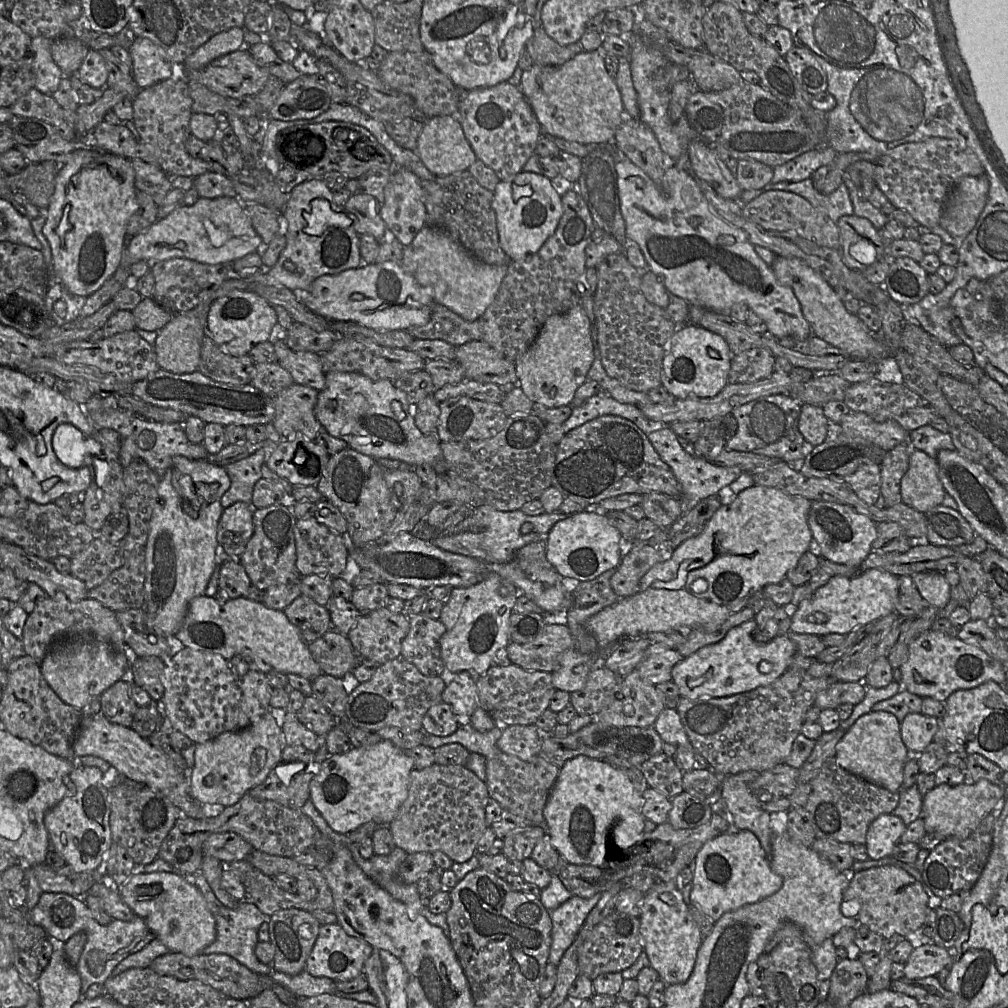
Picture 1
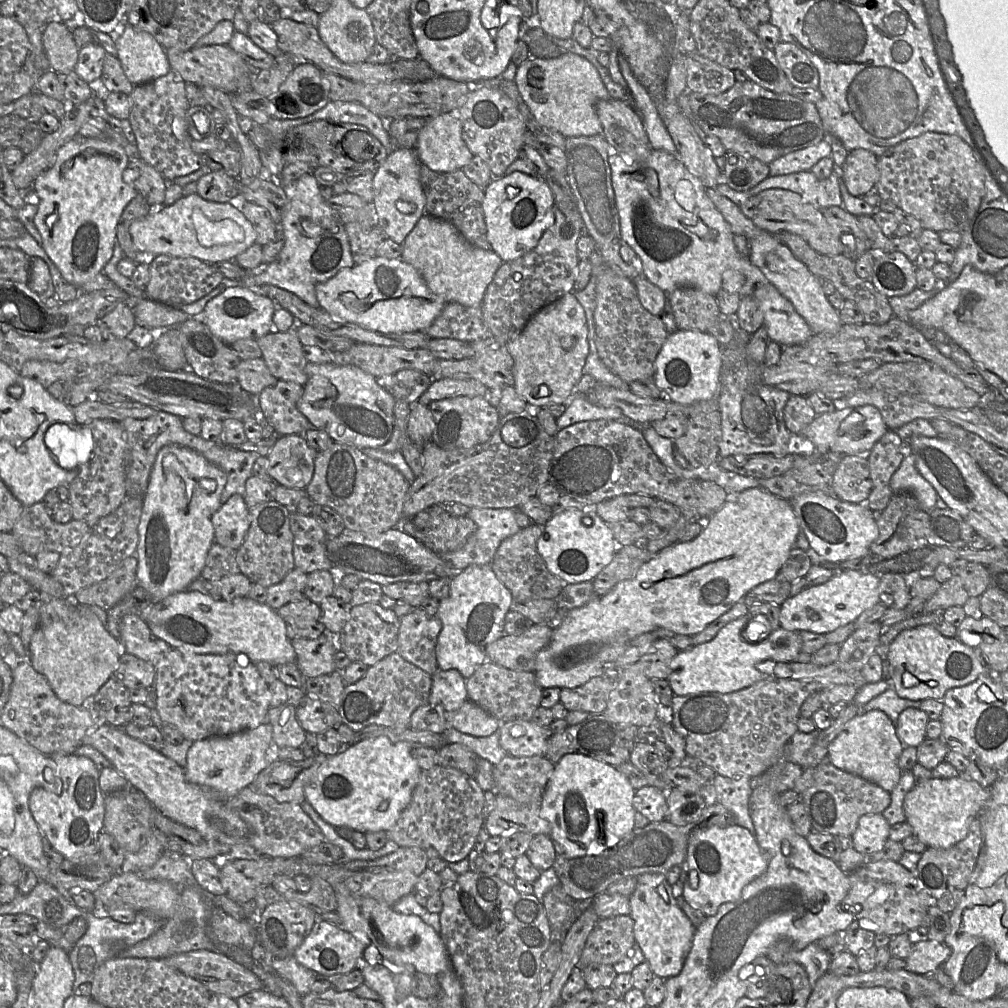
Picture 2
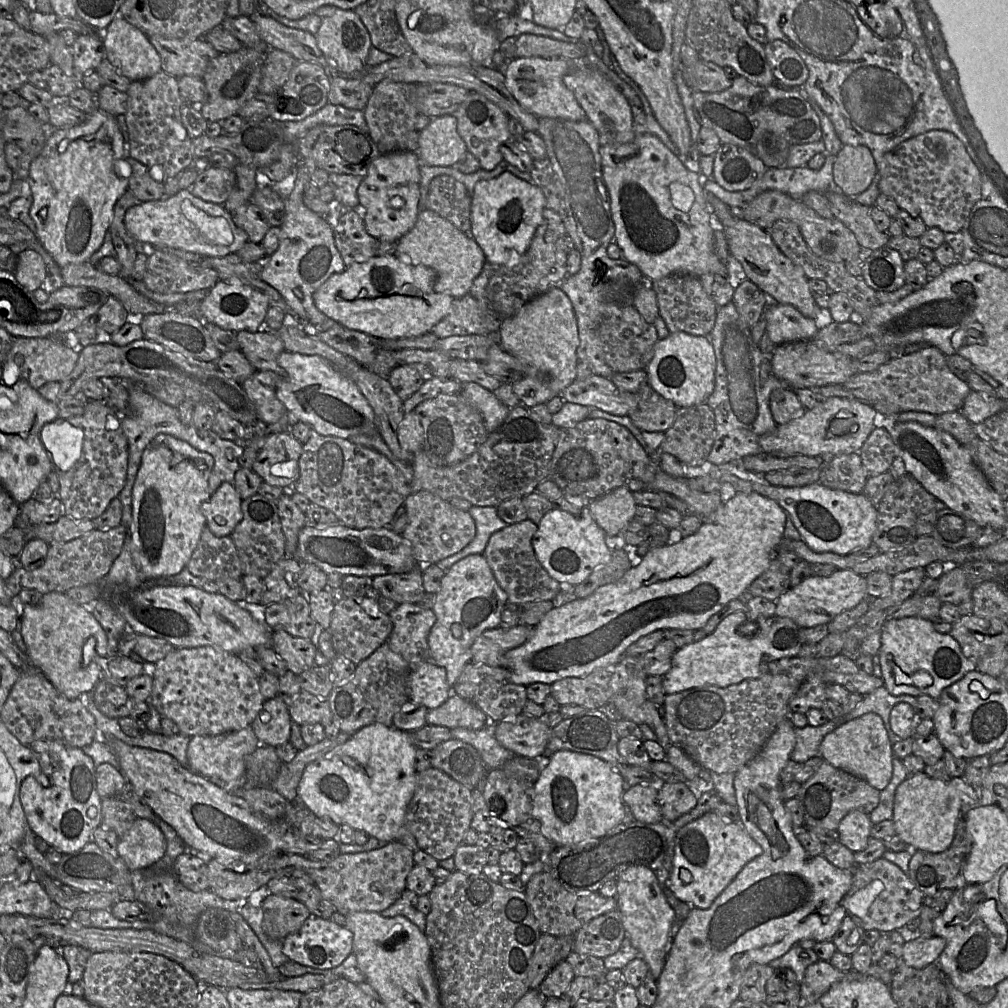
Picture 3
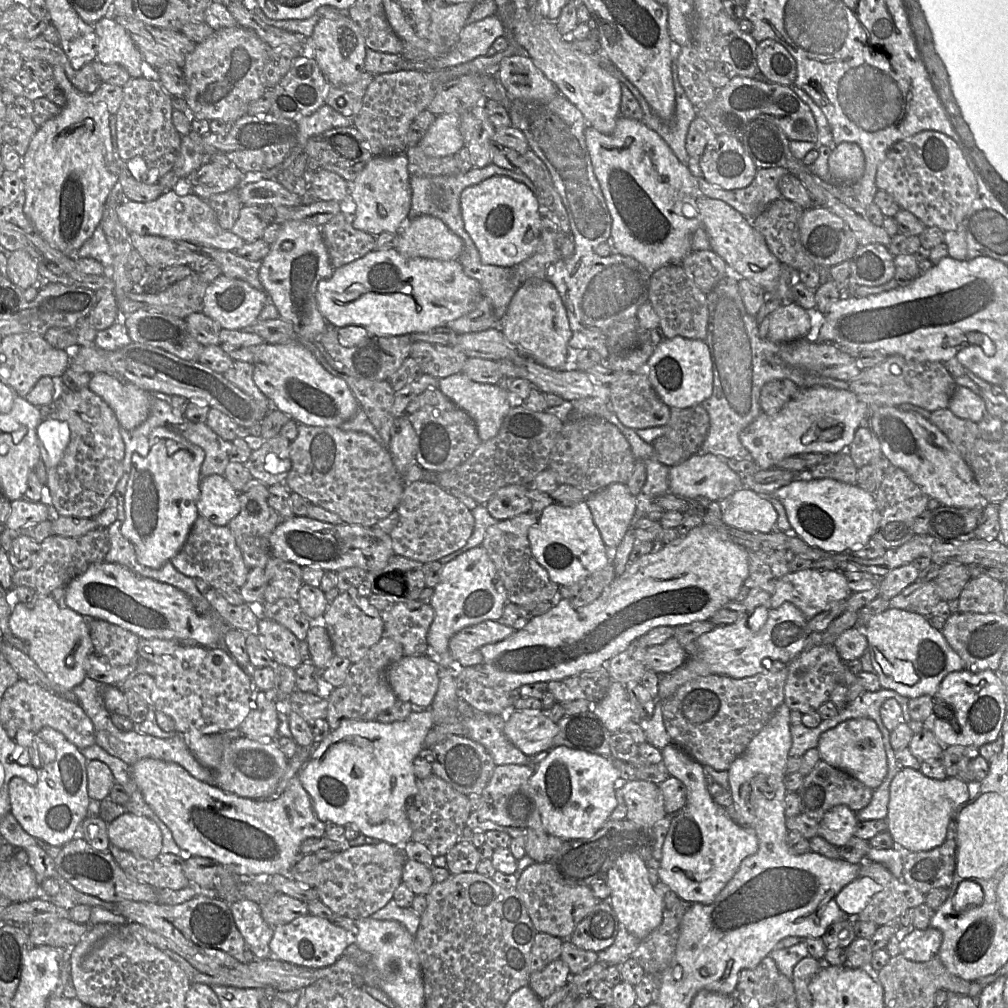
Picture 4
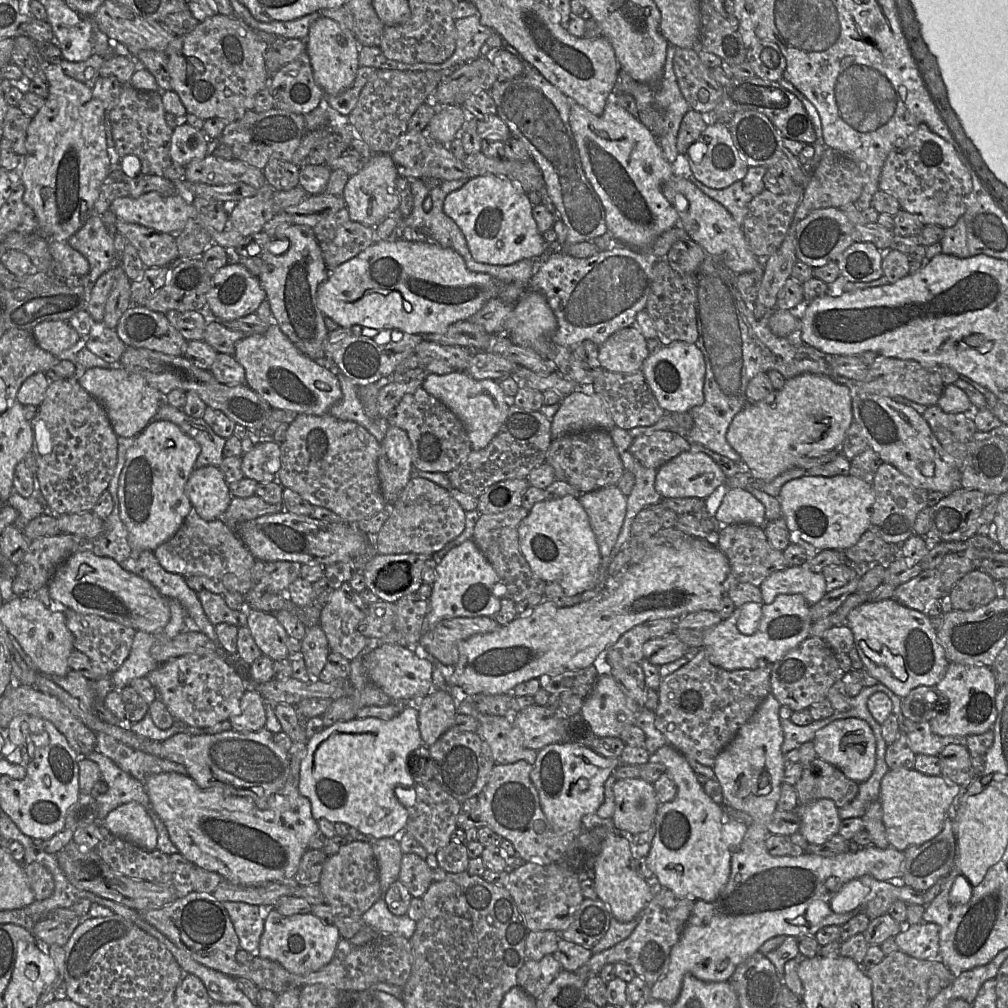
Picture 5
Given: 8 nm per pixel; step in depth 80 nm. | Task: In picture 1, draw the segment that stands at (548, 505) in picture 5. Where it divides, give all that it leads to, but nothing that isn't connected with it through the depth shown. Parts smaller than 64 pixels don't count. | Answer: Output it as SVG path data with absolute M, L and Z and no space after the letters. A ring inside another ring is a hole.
M582 511L567 516L552 527L546 536L545 554L562 578L586 582L617 568L624 555L624 541L605 514Z

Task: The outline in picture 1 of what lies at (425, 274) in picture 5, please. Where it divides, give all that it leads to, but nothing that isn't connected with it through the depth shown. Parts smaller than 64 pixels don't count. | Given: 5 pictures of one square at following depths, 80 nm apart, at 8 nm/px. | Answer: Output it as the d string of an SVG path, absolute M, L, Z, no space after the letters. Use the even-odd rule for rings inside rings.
M380 262L361 265L336 275L323 275L315 279L308 290L297 289L294 295L313 313L330 321L354 322L376 331L407 330L422 326L430 319L435 304L431 293L421 286L399 263Z

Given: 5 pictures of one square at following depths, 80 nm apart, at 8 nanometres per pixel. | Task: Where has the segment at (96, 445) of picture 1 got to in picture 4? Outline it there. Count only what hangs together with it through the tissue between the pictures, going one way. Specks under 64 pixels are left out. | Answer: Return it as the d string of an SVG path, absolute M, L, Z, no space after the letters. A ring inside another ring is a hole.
M44 418L37 427L40 460L47 469L56 467L61 461L70 440L70 429L66 422Z

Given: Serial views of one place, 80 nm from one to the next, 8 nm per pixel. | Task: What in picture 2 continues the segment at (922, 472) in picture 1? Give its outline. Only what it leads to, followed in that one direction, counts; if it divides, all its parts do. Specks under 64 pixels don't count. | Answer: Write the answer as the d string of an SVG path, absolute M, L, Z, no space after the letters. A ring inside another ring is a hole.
M907 451L893 474L890 485L893 493L908 492L915 496L920 509L929 512L936 507L938 494L935 488L919 473L915 466L915 457Z

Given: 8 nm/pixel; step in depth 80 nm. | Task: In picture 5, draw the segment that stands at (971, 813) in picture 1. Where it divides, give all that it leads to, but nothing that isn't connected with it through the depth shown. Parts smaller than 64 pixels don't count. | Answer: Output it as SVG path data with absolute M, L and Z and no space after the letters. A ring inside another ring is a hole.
M914 768L889 770L881 782L880 802L890 846L905 851L935 837L942 831L955 798L963 796L966 790L943 775L926 775Z

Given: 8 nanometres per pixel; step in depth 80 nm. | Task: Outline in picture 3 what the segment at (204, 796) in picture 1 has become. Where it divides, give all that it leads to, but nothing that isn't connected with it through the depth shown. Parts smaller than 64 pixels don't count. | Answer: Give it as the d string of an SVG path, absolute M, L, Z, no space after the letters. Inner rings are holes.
M251 727L216 736L193 736L187 749L189 769L205 778L216 777L226 783L231 792L245 787L245 760L260 745Z

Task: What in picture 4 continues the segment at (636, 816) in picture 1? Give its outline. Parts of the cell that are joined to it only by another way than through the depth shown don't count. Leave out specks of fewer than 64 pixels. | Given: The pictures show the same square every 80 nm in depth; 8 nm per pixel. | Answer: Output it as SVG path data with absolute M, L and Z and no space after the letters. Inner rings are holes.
M565 746L551 748L535 767L529 780L544 828L564 841L591 838L610 819L616 808L615 782L619 771L600 755Z

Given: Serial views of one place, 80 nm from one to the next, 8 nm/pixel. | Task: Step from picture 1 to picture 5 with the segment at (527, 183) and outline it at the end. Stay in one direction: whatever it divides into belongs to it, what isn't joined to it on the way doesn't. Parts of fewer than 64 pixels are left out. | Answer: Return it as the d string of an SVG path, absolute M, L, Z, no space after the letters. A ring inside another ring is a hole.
M494 174L468 179L461 188L448 194L443 203L444 213L461 229L474 260L490 265L511 265L521 260L536 259L545 255L547 243L537 228L532 208L528 195L517 183Z

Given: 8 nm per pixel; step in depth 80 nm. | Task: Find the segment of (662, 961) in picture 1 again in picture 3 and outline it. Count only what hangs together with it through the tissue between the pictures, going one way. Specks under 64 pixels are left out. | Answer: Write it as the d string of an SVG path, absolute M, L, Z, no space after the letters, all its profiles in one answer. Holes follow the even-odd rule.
M642 865L630 866L615 880L617 886L616 902L626 937L639 951L649 968L649 975L658 980L672 944L672 926L675 913L663 893L654 871Z

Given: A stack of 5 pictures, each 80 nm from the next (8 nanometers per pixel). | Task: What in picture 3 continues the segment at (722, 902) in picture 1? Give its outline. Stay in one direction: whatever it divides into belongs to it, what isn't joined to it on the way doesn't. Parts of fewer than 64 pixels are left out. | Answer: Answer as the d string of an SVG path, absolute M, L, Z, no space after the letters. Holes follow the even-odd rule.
M714 812L705 813L676 832L672 868L663 886L692 907L708 909L743 867L762 852L762 847L741 823L721 818Z

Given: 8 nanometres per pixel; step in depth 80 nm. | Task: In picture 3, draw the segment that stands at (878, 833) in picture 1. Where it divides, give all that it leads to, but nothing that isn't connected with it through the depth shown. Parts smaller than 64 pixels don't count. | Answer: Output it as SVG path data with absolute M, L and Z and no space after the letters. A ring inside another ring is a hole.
M853 810L839 824L838 841L853 852L862 851L869 843L873 825L869 814Z

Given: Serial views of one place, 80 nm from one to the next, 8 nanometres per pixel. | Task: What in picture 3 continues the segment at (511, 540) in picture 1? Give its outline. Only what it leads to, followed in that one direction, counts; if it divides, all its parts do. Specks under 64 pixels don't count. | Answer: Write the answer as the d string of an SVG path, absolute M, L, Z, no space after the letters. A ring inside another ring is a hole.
M472 506L469 513L476 524L476 535L464 549L437 562L438 566L445 571L471 554L484 554L492 534L508 525L499 517L496 507Z

